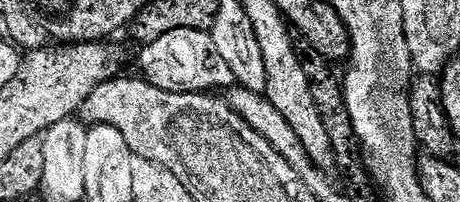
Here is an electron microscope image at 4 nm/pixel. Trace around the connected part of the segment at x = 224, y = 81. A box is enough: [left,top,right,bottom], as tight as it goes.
[140,29,237,93]

